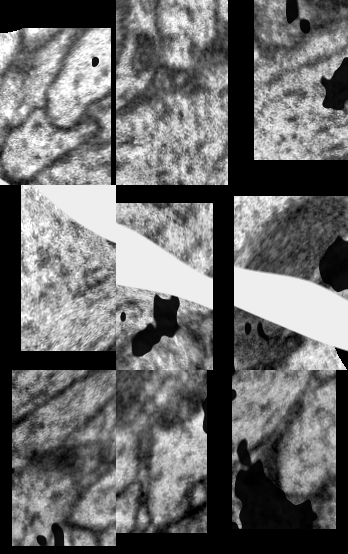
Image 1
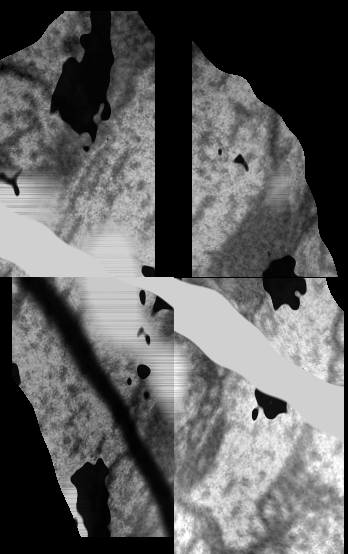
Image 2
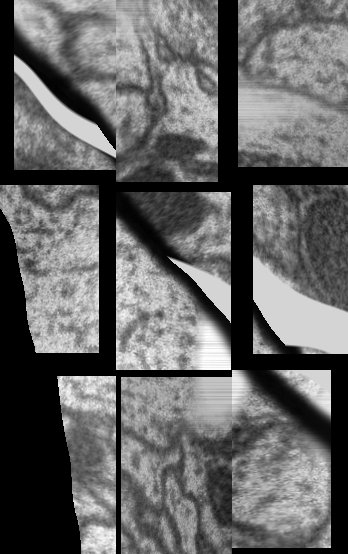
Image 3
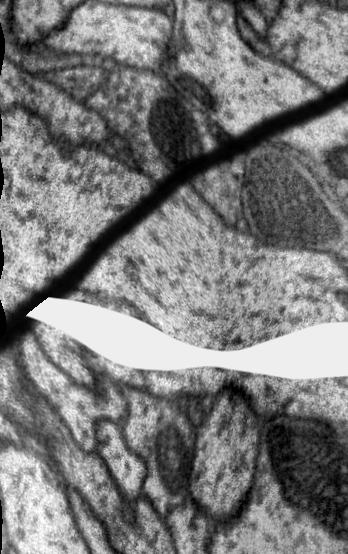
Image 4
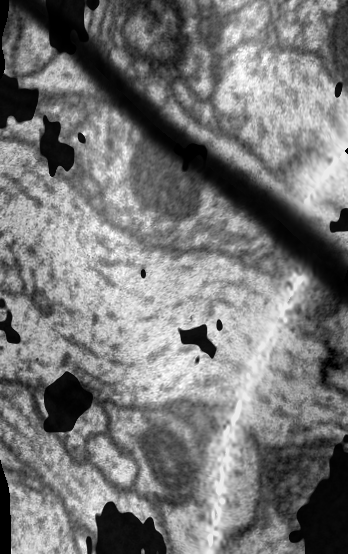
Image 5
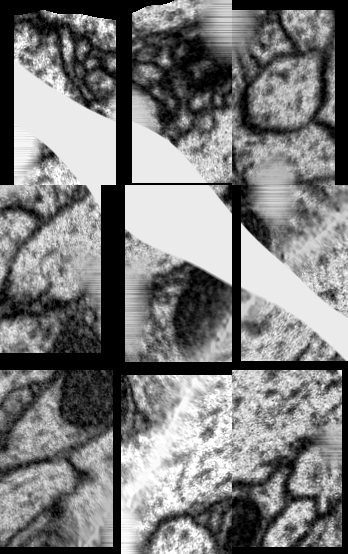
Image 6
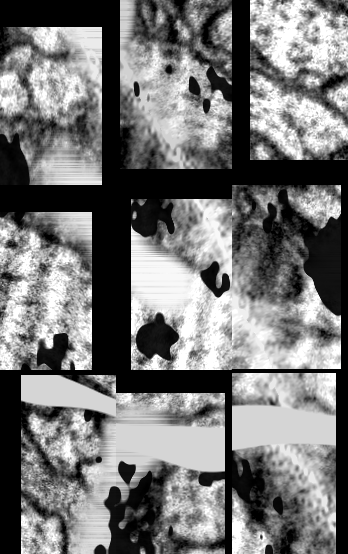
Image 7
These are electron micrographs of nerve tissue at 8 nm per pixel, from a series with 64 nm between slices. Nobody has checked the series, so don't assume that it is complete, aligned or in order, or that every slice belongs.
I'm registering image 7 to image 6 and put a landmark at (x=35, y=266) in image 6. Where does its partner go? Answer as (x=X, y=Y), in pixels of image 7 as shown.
(x=334, y=140)

